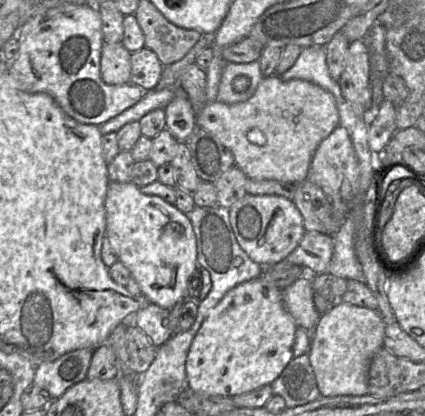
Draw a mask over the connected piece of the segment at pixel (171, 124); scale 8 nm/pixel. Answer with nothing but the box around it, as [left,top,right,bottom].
[166,87,197,141]

